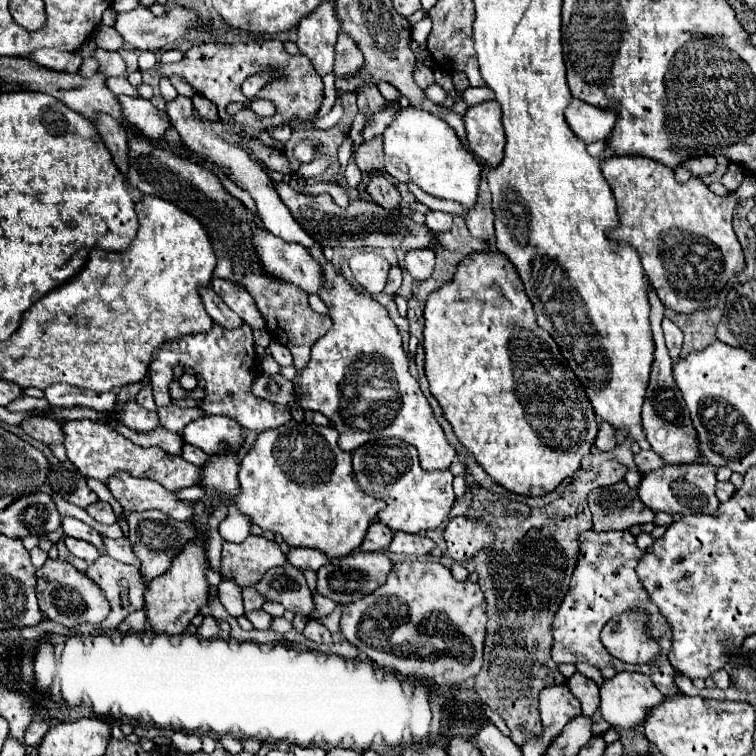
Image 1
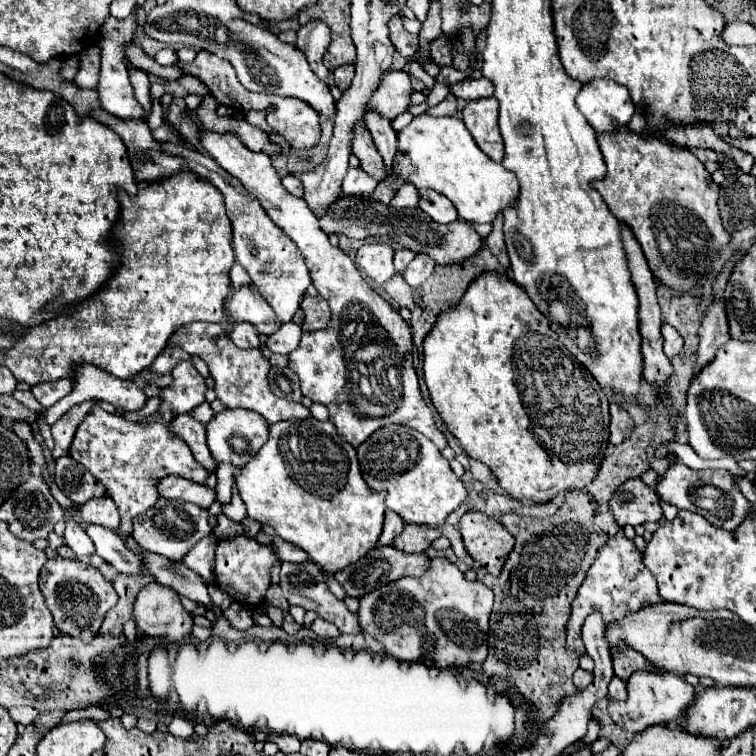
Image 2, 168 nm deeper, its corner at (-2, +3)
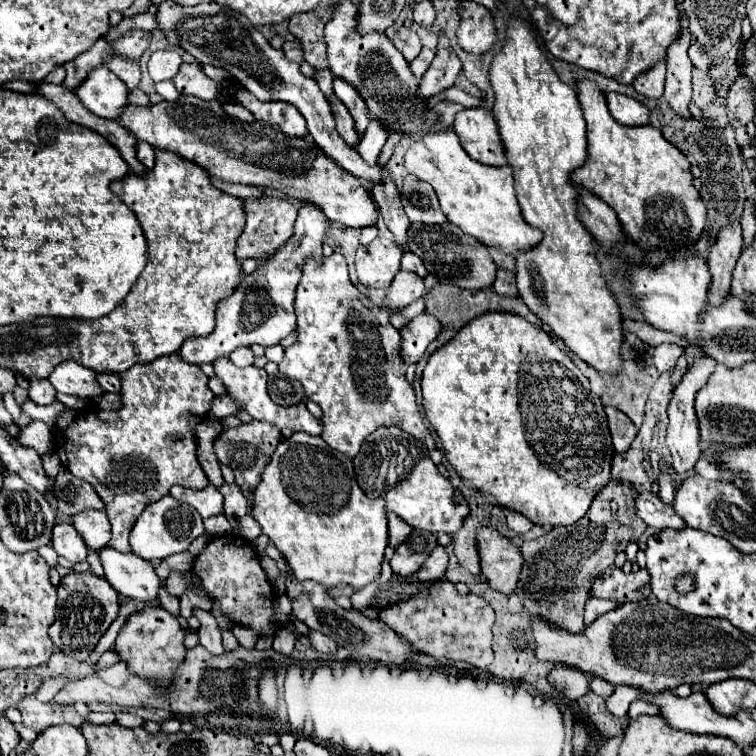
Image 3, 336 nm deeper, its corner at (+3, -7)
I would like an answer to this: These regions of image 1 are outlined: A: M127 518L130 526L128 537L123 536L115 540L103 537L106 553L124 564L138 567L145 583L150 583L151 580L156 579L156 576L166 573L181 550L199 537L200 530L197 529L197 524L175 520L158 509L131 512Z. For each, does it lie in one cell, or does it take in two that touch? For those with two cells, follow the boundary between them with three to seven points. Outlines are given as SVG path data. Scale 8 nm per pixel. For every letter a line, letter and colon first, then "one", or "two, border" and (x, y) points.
A: two, border (128, 537), (128, 543), (140, 563), (139, 569)

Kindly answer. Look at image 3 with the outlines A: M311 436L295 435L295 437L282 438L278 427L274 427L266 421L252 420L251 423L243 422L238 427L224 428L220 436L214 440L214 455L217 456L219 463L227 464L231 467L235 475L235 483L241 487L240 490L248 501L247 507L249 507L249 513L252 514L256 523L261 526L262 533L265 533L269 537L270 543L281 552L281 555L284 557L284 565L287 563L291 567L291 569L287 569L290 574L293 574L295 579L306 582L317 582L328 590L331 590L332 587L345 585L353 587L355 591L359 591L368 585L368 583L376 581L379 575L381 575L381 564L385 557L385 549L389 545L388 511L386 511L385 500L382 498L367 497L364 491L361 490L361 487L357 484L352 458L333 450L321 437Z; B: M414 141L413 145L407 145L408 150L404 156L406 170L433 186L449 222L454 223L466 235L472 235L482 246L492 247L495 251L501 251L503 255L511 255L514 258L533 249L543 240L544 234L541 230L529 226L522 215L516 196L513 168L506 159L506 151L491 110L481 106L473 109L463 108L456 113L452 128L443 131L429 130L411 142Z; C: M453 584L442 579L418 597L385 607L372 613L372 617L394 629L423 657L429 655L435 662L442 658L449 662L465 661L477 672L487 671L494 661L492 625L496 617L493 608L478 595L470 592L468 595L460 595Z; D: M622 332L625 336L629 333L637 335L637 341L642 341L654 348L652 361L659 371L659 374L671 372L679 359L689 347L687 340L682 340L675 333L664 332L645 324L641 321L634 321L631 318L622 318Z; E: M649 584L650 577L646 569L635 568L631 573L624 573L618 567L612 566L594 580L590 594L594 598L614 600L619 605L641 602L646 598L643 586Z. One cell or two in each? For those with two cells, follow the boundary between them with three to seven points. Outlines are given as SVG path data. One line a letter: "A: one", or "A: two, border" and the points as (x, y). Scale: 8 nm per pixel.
A: two, border (282, 438), (276, 445), (269, 462), (262, 470), (259, 481), (253, 489), (251, 512)
B: two, border (452, 128), (462, 148), (472, 158), (495, 166), (507, 164)
C: one
D: two, border (685, 347), (672, 341), (665, 341), (654, 348)
E: one

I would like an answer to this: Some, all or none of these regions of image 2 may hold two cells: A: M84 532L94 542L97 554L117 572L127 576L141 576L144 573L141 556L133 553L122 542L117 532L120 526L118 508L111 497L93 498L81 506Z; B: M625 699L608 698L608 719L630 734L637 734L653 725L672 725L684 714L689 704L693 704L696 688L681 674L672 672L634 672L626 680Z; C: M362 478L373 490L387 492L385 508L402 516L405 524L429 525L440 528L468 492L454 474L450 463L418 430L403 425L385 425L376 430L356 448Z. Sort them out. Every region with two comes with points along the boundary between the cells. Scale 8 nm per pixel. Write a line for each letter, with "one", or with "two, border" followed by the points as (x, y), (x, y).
A: two, border (84, 525), (86, 523), (100, 524), (116, 532)
B: one
C: one

